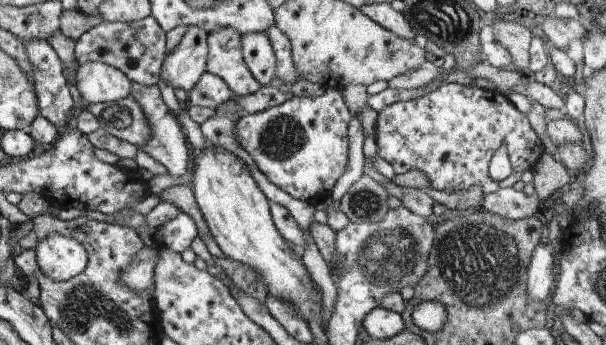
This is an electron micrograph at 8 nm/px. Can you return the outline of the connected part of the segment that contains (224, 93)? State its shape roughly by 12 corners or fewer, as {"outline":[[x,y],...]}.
{"outline":[[205,73],[188,92],[191,104],[217,109],[234,96],[219,76]]}

